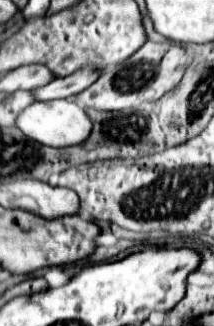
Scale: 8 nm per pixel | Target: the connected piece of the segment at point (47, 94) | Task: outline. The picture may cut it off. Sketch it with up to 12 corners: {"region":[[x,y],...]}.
{"region":[[85,68],[35,88],[37,102],[69,98],[91,86],[99,72]]}

